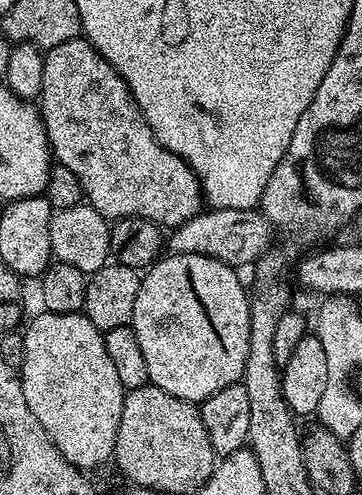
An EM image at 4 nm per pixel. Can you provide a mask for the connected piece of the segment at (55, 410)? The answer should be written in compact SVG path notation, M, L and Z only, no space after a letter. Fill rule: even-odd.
M41 312L24 330L24 360L20 367L20 377L24 388L24 404L32 408L32 416L40 420L44 432L56 444L56 448L79 470L91 472L97 466L109 463L114 457L116 432L120 428L120 412L124 391L120 384L120 376L116 376L116 368L108 356L108 348L103 331L88 320L85 313L51 314Z

